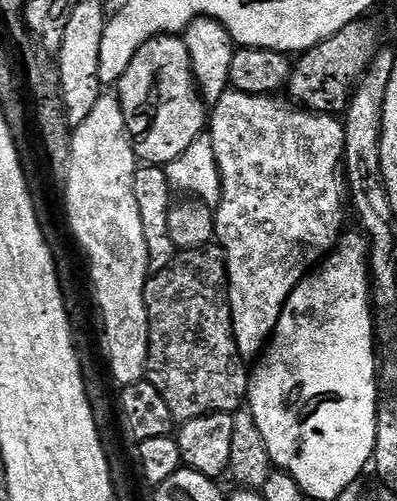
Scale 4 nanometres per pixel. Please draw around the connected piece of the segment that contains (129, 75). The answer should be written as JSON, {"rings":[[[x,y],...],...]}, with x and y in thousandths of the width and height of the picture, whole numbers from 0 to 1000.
{"rings":[[[411,72],[373,80],[373,88],[363,88],[343,112],[332,112],[332,128],[322,128],[312,152],[292,166],[292,194],[312,224],[317,261],[327,267],[338,311],[350,325],[416,335],[426,323],[443,319],[443,311],[474,303],[474,295],[484,295],[491,279],[511,273],[521,257],[524,214],[499,184],[474,96],[456,74]]]}

